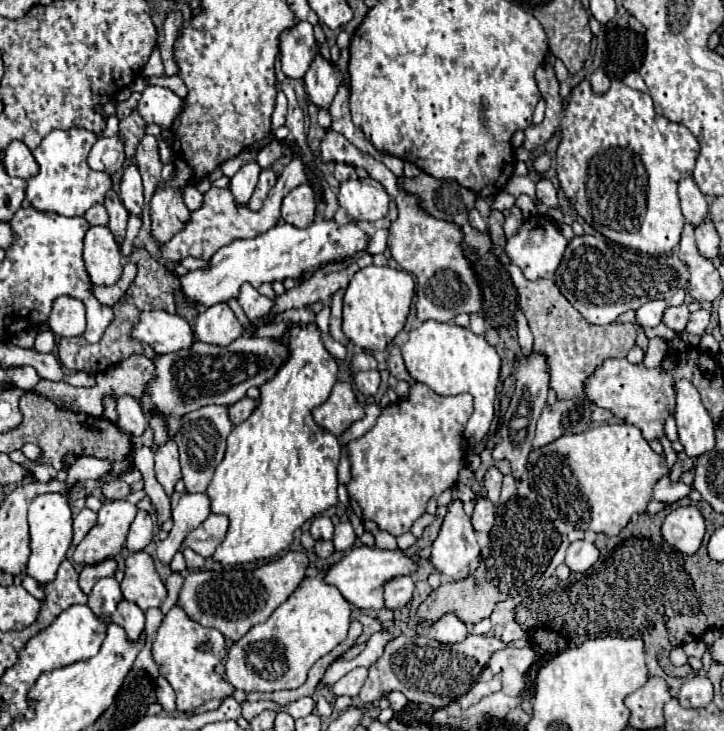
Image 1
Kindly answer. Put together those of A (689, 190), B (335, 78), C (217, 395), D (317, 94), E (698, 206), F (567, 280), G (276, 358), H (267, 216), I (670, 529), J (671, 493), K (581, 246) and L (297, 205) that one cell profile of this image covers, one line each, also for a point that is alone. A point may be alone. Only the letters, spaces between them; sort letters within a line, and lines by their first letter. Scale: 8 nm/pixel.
A E
B D
C G
F K
H
I
J
L

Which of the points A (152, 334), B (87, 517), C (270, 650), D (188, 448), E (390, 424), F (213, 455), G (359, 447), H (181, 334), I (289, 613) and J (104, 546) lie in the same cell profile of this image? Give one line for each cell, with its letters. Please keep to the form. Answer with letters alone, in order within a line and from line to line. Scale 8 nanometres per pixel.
A H
B
C I
D F
E G
J

